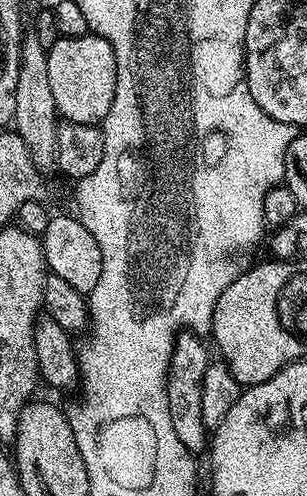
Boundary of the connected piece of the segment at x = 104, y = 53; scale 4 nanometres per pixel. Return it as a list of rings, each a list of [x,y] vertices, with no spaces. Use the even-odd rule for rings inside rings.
[[[93,34],[80,38],[59,38],[47,53],[48,86],[52,86],[52,98],[58,107],[58,115],[72,124],[101,125],[108,110],[112,110],[112,98],[116,94],[116,54],[104,39]]]

